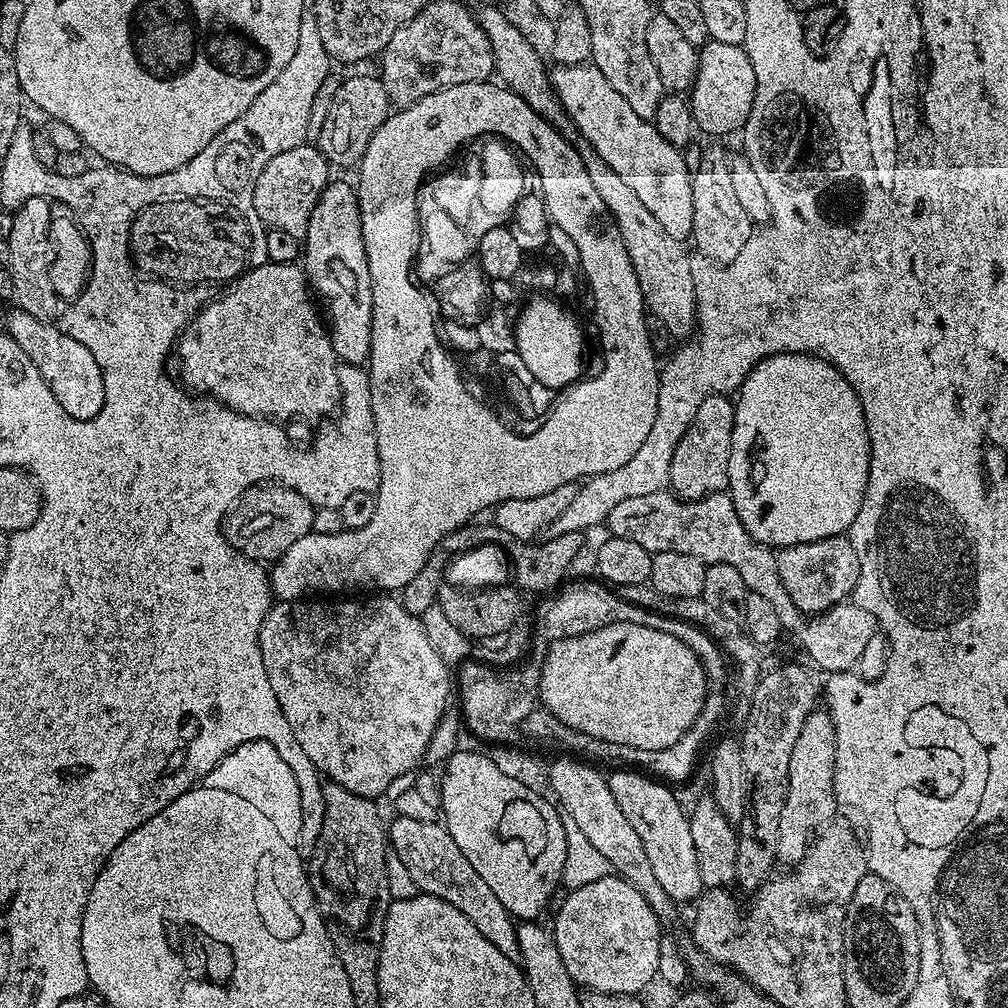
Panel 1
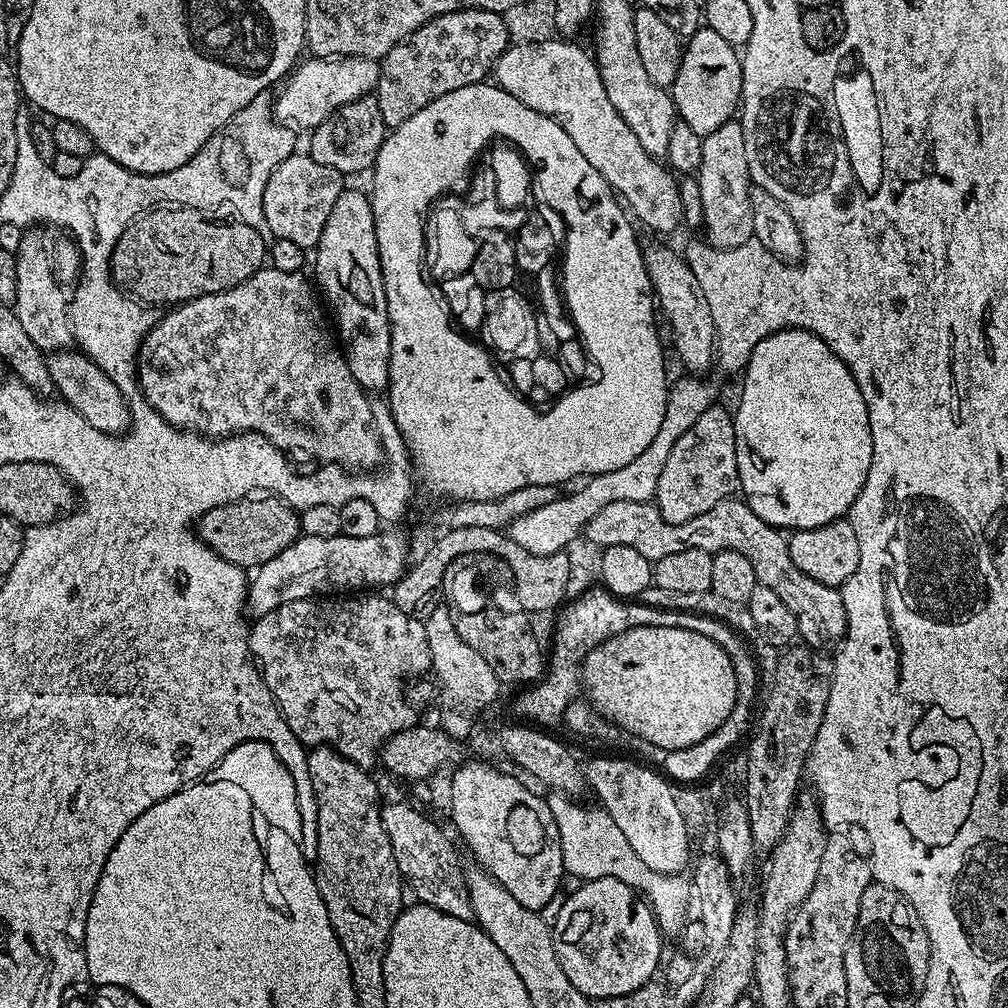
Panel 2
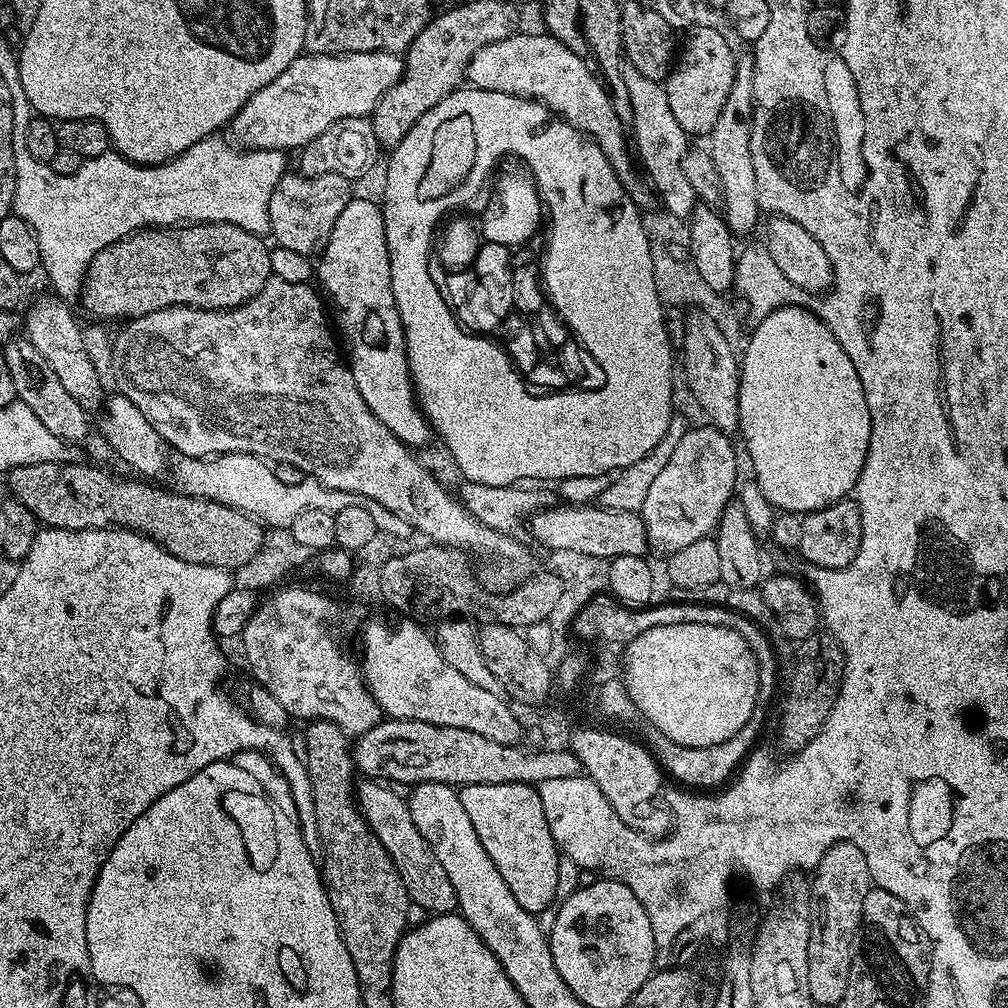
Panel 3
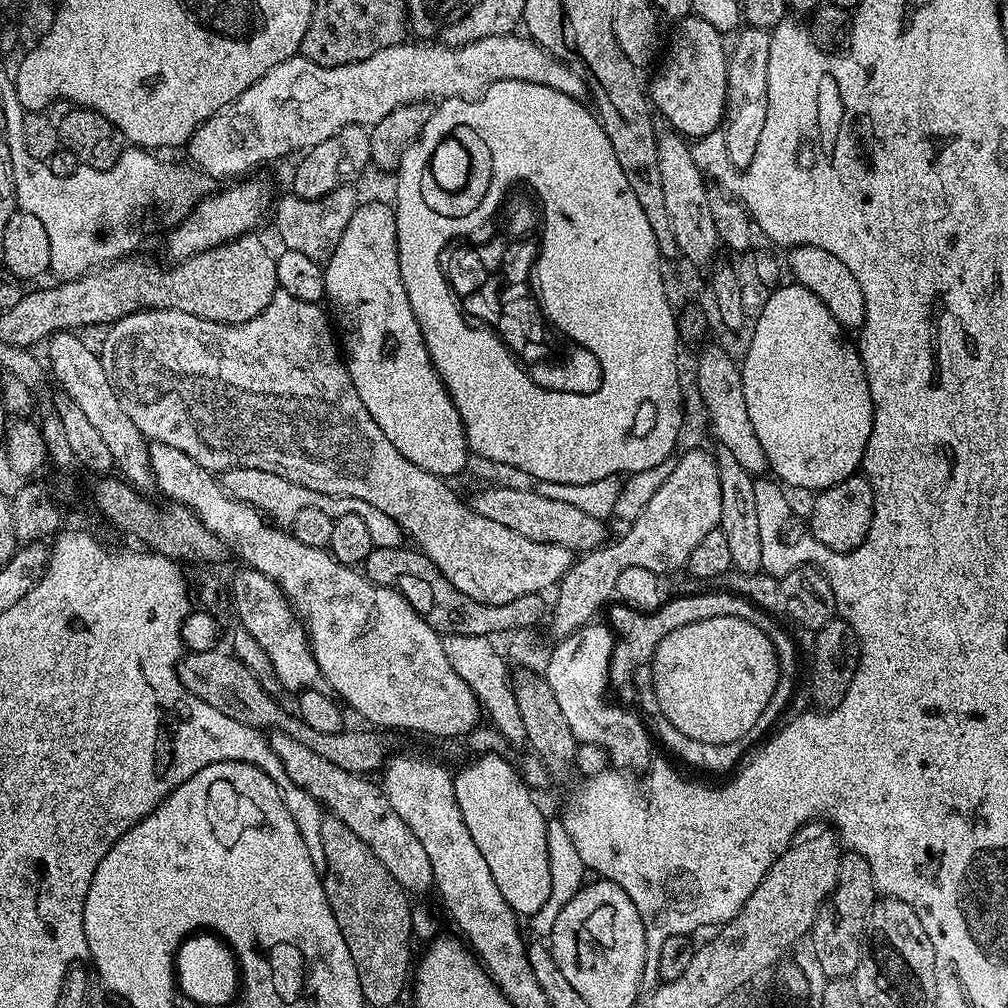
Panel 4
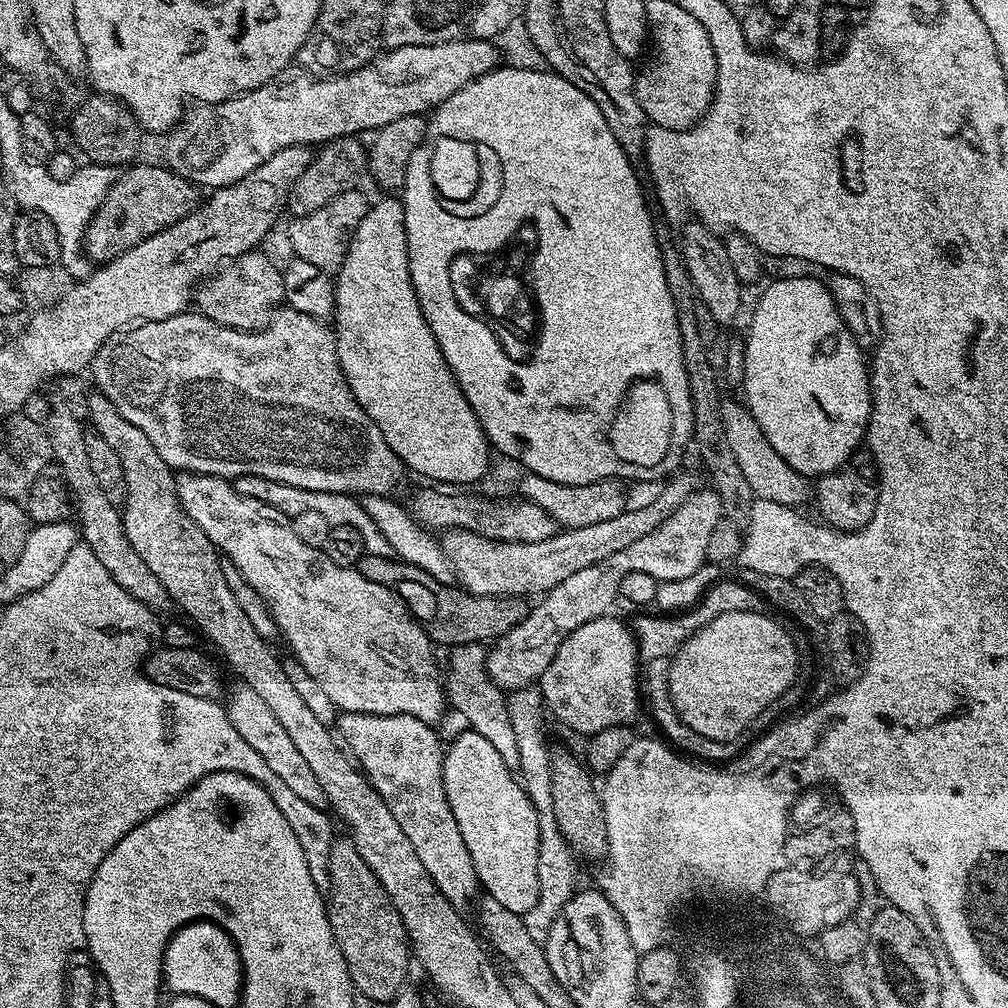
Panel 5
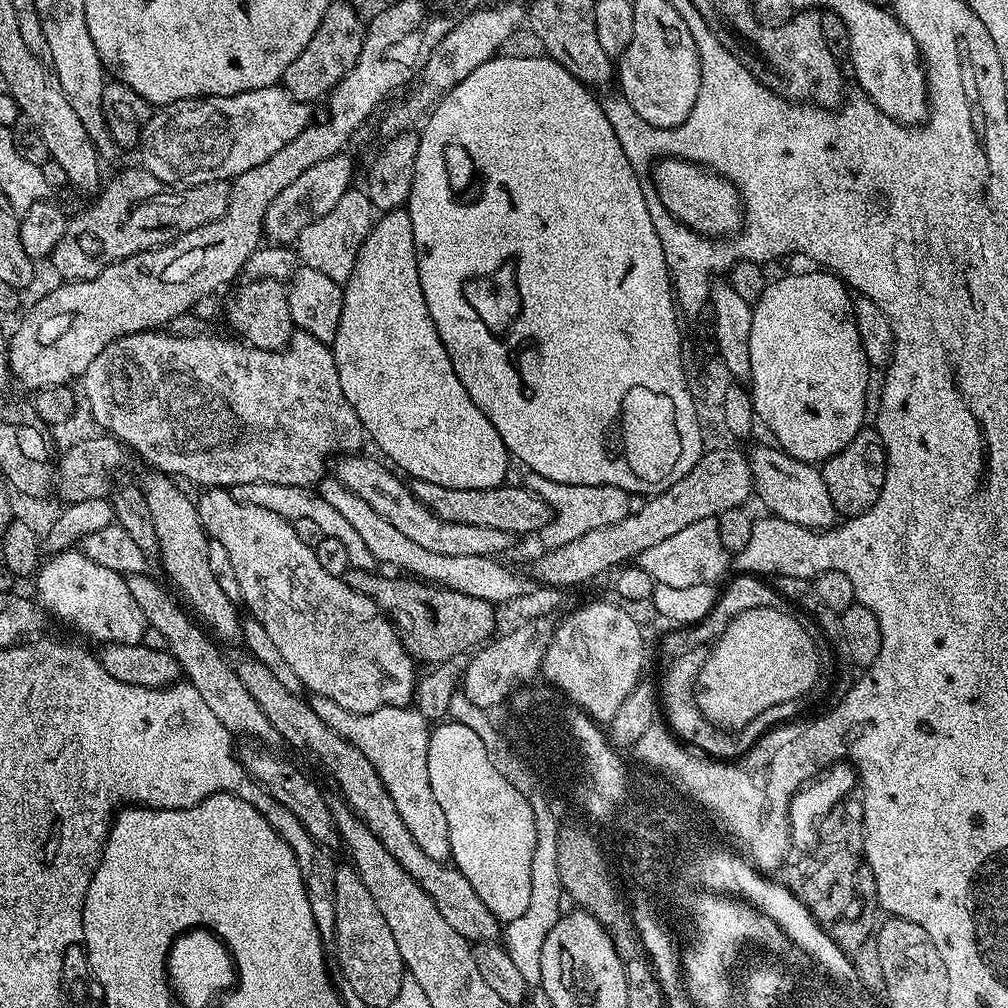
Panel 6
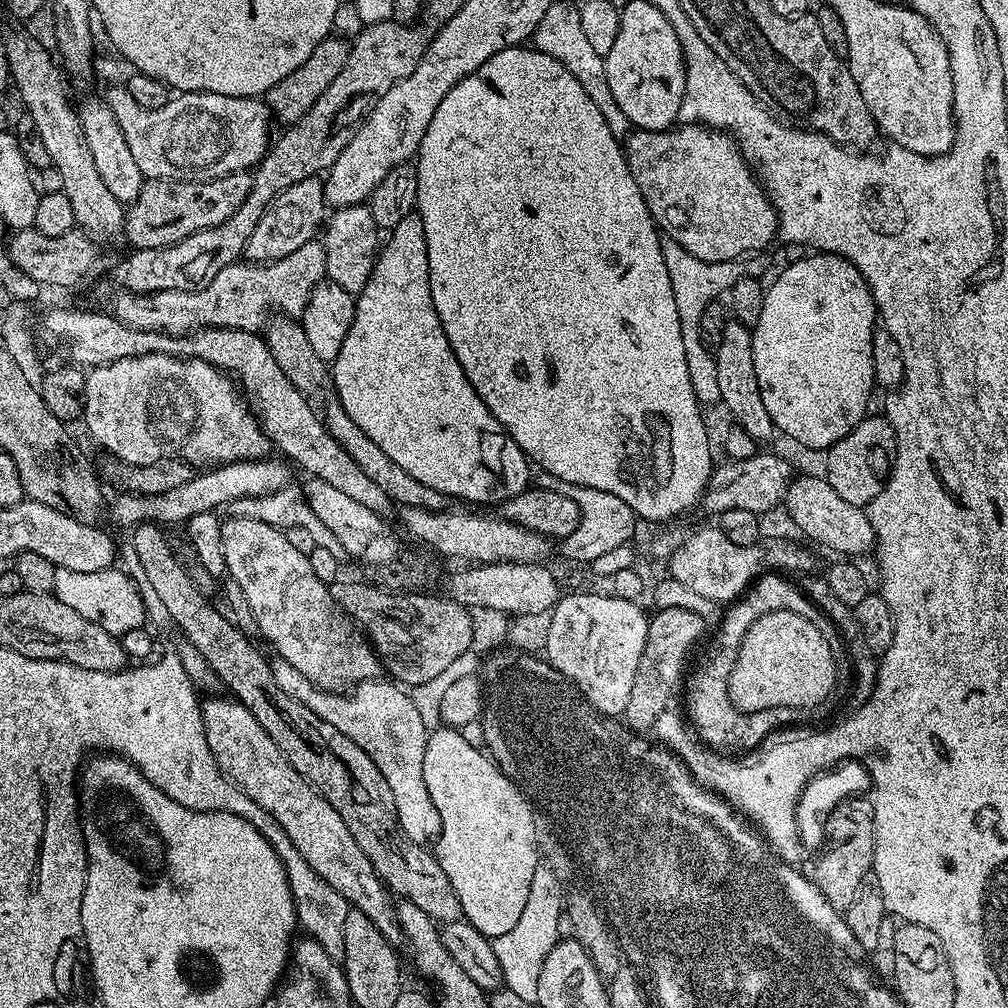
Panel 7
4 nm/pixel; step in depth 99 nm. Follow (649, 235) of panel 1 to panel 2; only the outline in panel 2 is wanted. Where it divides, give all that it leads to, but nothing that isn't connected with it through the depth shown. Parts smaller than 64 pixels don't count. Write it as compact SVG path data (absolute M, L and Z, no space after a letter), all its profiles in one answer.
M664 242L654 245L653 248L650 248L650 246L644 248L644 265L646 266L648 277L652 283L652 294L655 303L658 305L659 311L660 308L664 311L664 316L668 319L669 326L672 327L672 344L676 347L676 352L680 355L681 362L692 371L689 373L704 374L704 371L706 371L711 364L713 367L714 361L716 360L716 327L714 326L714 318L710 314L710 302L706 302L706 294L702 294L702 286L698 286L698 278L694 278L694 270L690 270L690 266L684 261L684 257L679 251L670 248L669 245Z

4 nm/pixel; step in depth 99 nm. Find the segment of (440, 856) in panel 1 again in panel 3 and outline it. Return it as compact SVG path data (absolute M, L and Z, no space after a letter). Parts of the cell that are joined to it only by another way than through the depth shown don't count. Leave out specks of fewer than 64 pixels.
M364 778L355 785L354 795L370 830L374 830L386 854L390 854L398 870L398 878L402 878L402 886L406 886L409 901L415 907L417 904L418 907L425 908L425 913L428 914L455 913L457 906L454 886L450 886L450 878L446 878L442 862L434 858L434 850L430 850L426 838L422 838L418 826L414 826L414 818L410 818L407 799L395 791L399 792L395 787Z

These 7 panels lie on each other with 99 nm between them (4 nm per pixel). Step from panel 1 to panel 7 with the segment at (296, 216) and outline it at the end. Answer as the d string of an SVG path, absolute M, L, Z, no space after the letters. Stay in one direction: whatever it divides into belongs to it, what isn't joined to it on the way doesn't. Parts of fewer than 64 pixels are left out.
M367 203L335 209L323 225L322 243L326 254L327 279L342 286L342 290L359 294L374 270L376 257L382 247L381 229L376 227L374 214Z

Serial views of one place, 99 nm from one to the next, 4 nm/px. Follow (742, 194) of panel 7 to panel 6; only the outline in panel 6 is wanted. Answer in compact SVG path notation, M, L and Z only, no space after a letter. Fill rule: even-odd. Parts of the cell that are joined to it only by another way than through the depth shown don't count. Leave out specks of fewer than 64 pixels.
M664 158L658 166L653 167L650 173L651 187L658 188L658 198L666 210L679 224L685 224L687 228L707 238L729 237L741 227L742 201L736 192L736 185L732 184L724 176L719 176L701 165L691 164L688 160L674 160ZM664 176L684 176L684 188L676 192L680 200L688 200L688 208L684 204L676 205L676 196L667 192L664 185Z

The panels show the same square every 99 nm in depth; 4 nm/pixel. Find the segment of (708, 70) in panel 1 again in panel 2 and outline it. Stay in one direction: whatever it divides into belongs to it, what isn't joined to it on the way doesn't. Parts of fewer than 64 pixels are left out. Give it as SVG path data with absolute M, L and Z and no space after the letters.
M700 27L683 45L681 64L670 91L679 123L690 126L694 134L702 137L714 134L714 130L733 119L741 107L744 96L741 53L732 48L726 38L714 34L714 30Z

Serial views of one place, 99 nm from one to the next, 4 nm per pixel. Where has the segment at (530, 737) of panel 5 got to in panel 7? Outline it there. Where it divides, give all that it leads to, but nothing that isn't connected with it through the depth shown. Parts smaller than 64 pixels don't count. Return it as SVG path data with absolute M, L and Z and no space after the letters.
M540 869L533 881L531 899L523 915L518 917L518 923L512 928L512 936L502 934L492 940L494 953L498 956L498 966L501 967L503 983L518 998L536 1000L538 998L538 978L542 974L542 962L546 962L546 954L554 950L556 941L561 939L562 929L556 925L556 913L559 912L560 893L556 880L547 869Z

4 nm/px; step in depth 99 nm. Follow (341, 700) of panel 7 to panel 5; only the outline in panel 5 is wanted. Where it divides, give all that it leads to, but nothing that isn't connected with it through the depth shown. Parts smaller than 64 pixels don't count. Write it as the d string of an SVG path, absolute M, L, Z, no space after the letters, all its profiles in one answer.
M340 712L338 716L339 735L344 735L343 743L353 761L364 773L372 789L386 802L390 814L394 814L394 822L402 826L402 834L410 838L410 846L414 846L414 854L426 866L426 874L434 878L434 886L442 890L444 897L458 909L467 909L468 903L478 896L478 881L474 862L466 844L462 842L462 834L458 834L458 824L454 822L454 814L448 805L446 790L442 782L442 766L445 749L440 748L440 740L436 737L437 729L433 725L409 716L379 716L378 714L362 714L361 712Z

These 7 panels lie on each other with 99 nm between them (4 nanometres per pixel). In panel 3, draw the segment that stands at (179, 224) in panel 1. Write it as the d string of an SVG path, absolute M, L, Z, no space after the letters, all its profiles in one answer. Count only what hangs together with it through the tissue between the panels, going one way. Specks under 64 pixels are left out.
M212 222L216 224L188 224L183 226L144 226L139 230L129 231L118 242L106 246L93 259L88 267L88 275L82 285L82 297L84 296L84 308L92 316L101 316L104 320L112 320L115 316L123 318L135 318L154 314L158 310L167 308L237 308L242 306L250 298L254 298L266 286L266 282L273 277L270 266L270 248L259 240L255 231L239 224L225 224L223 222Z

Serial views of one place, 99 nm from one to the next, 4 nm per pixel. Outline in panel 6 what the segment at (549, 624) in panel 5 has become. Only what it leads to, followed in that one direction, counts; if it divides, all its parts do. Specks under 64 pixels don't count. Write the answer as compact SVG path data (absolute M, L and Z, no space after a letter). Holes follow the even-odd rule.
M715 516L693 522L686 526L686 530L678 530L678 534L658 542L658 546L642 550L638 557L639 568L646 570L646 574L650 574L650 578L662 586L715 585L716 580L725 579L724 571L727 570L728 564L730 568L730 554L722 546ZM525 623L525 628L516 628L505 636L497 635L489 639L472 654L472 661L468 660L463 665L462 691L466 698L470 698L470 702L474 702L474 706L492 710L495 704L500 704L503 700L505 703L511 693L535 681L532 680L535 676L541 675L544 652L548 649L550 639L550 628L544 624L546 623Z

